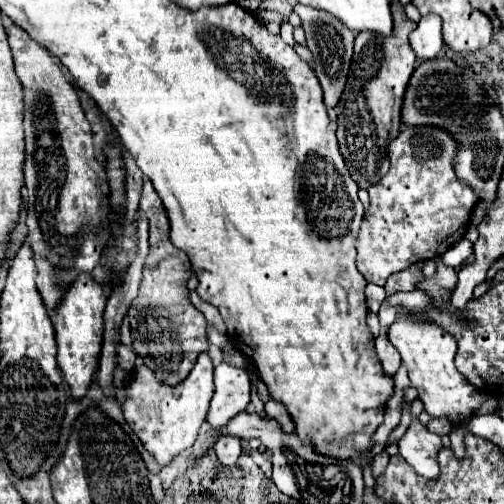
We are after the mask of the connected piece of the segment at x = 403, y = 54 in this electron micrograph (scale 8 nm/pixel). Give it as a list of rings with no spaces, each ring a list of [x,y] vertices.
[[[392,1],[394,31],[390,37],[364,31],[356,37],[352,65],[346,81],[346,89],[336,105],[338,113],[338,145],[346,161],[346,167],[360,187],[376,183],[388,171],[388,143],[400,133],[402,125],[402,101],[410,75],[416,69],[414,51],[410,51],[408,35],[416,29],[398,1]]]

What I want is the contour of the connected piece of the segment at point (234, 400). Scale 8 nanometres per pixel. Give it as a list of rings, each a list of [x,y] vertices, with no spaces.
[[[222,361],[214,369],[214,397],[208,411],[208,423],[212,429],[224,427],[234,415],[244,411],[250,403],[250,379],[242,367]]]

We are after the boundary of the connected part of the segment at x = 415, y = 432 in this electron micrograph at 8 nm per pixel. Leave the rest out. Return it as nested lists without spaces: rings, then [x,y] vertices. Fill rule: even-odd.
[[[412,415],[412,423],[398,441],[400,455],[406,459],[406,463],[422,477],[426,479],[436,479],[438,477],[438,447],[442,447],[440,435],[430,433],[418,417]]]

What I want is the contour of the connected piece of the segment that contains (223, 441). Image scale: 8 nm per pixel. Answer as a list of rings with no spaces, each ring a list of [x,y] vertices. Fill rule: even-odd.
[[[220,435],[214,445],[214,451],[216,451],[222,465],[236,465],[236,461],[242,453],[240,439],[232,437],[232,435]]]

